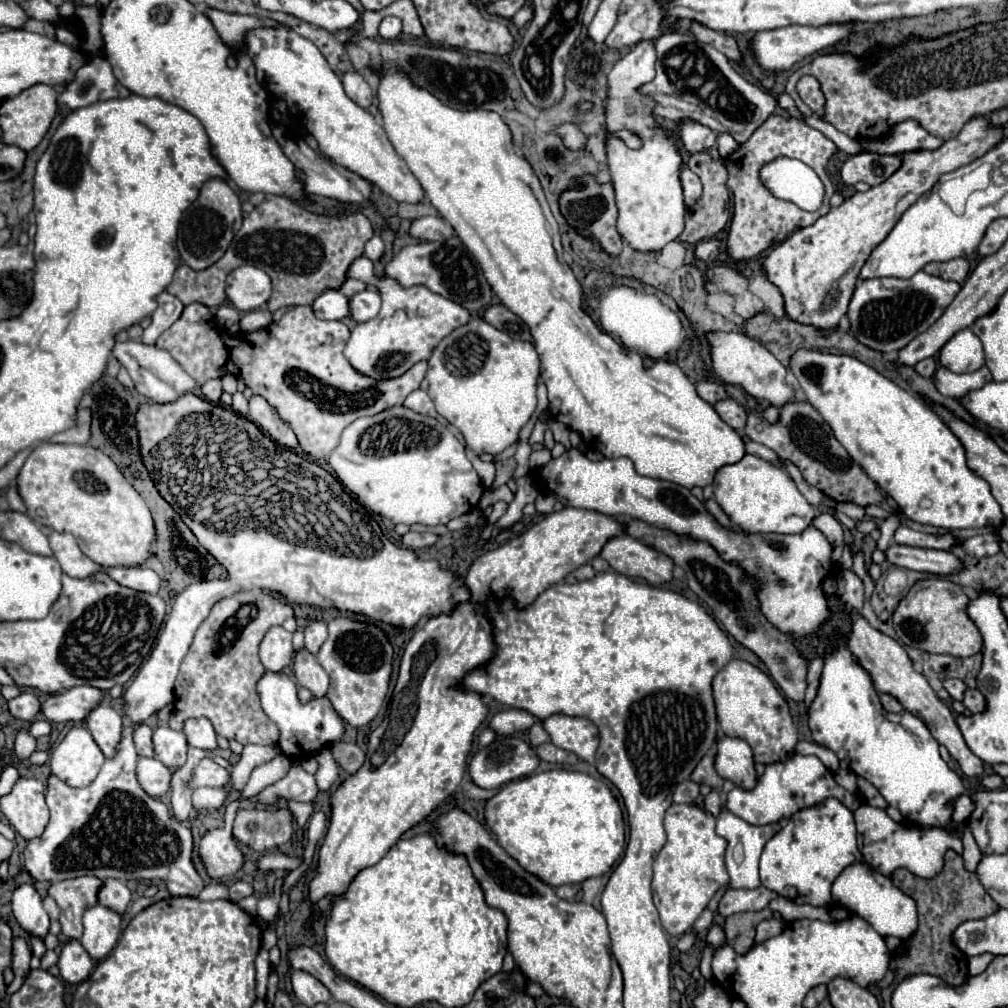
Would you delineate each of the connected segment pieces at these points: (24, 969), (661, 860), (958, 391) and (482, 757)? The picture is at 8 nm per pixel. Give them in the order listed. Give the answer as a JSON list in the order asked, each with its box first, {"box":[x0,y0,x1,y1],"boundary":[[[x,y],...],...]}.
[{"box":[8,938,30,994],"boundary":[[[14,938],[14,956],[12,956],[12,970],[14,982],[8,986],[8,994],[14,994],[22,988],[28,972],[30,972],[30,948],[24,938]]]},{"box":[652,804,730,936],"boundary":[[[672,804],[664,816],[664,828],[668,840],[654,860],[652,892],[664,930],[680,936],[692,928],[714,892],[728,884],[730,876],[724,866],[728,842],[716,834],[716,818],[696,804]]]},{"box":[934,366,992,398],"boundary":[[[982,366],[976,372],[968,372],[968,374],[956,374],[950,372],[948,368],[938,368],[934,374],[934,382],[940,394],[948,396],[948,398],[964,398],[968,392],[982,388],[986,382],[992,380],[992,374],[988,372],[986,366]]]},{"box":[468,736,538,790],"boundary":[[[500,736],[472,756],[468,772],[476,786],[492,790],[532,774],[538,768],[538,762],[534,748],[522,738]]]}]

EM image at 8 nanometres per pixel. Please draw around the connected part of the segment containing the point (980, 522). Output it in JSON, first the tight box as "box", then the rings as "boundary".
{"box":[790,350,1004,530],"boundary":[[[798,350],[790,360],[790,372],[798,378],[808,402],[830,424],[836,440],[840,440],[840,444],[864,468],[864,472],[896,500],[908,518],[918,524],[930,524],[948,530],[984,526],[998,528],[1004,522],[1004,514],[1000,504],[990,494],[988,482],[968,468],[964,446],[930,406],[852,356]]]}

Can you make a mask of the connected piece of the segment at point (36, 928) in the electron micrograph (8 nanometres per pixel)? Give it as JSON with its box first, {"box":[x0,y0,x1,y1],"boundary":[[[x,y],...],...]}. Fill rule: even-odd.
{"box":[12,884,50,940],"boundary":[[[22,884],[12,894],[12,912],[18,924],[28,936],[38,936],[44,940],[48,936],[50,918],[42,908],[42,898],[30,884]]]}

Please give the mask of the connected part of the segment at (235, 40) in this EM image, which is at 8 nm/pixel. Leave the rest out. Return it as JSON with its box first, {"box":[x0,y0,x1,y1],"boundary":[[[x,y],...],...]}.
{"box":[208,10,278,48],"boundary":[[[208,10],[208,18],[212,20],[220,38],[226,44],[238,46],[238,48],[242,48],[242,40],[244,40],[246,30],[252,30],[252,28],[258,28],[258,26],[278,26],[278,22],[268,20],[268,18],[228,14],[228,12],[222,12],[222,10]]]}

